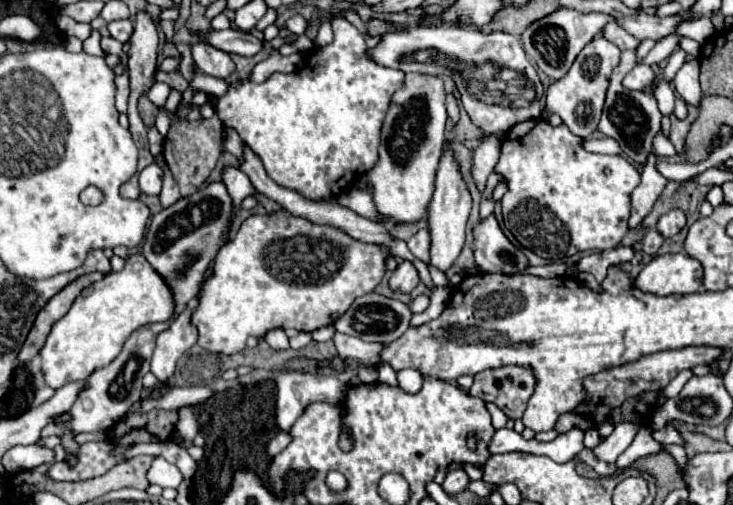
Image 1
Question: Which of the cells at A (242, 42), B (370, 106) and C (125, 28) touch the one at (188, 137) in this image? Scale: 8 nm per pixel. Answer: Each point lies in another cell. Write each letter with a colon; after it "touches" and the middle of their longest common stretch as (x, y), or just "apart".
A: apart
B: touches (219, 119)
C: apart

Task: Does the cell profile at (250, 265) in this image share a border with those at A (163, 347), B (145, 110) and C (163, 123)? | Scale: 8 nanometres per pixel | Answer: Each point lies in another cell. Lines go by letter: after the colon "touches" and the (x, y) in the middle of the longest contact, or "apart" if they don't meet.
A: touches (190, 320)
B: apart
C: apart

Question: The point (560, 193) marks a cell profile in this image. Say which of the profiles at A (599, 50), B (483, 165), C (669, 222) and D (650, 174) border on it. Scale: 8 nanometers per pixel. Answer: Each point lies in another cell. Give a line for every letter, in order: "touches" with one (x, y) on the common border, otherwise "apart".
A: touches (572, 132)
B: touches (499, 156)
C: apart
D: touches (630, 202)

